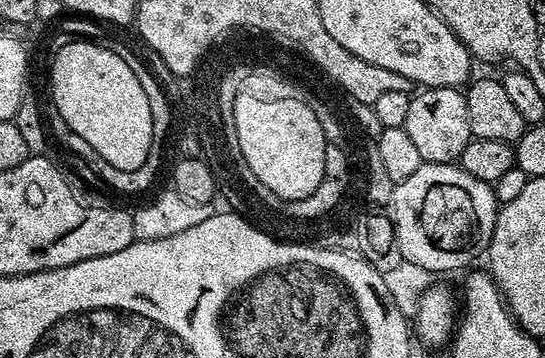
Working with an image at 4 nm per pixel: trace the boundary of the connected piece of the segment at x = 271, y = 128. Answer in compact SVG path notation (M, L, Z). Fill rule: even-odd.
M239 94L235 100L234 124L240 151L260 185L283 201L303 200L319 188L319 180L323 180L327 130L320 126L308 101L294 97L275 104L259 104Z

